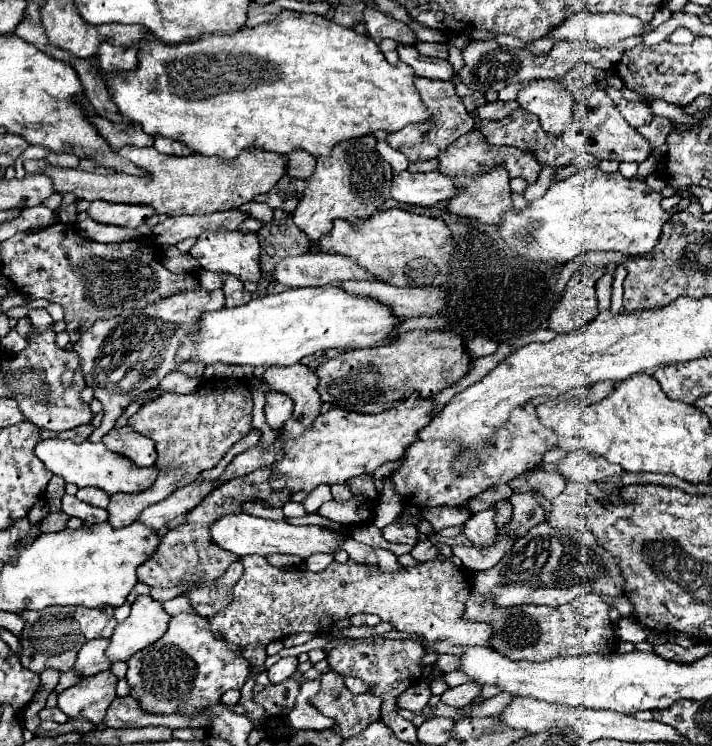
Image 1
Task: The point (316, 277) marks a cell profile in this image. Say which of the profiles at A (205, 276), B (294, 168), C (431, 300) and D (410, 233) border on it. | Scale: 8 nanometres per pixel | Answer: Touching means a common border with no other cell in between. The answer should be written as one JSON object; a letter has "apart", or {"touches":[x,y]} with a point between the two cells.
{"A":"apart","B":"apart","C":{"touches":[354,280]},"D":{"touches":[346,257]}}

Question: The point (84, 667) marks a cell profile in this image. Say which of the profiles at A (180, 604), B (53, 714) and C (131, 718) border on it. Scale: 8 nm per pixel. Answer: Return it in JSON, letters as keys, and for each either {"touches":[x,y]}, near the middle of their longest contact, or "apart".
{"A":"apart","B":"apart","C":"apart"}

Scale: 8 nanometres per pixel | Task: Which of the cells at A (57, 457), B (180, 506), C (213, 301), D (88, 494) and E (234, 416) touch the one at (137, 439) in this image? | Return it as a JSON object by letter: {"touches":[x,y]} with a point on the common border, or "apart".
{"A":{"touches":[126,457]},"B":"apart","C":{"touches":[106,433]},"D":"apart","E":{"touches":[146,437]}}

